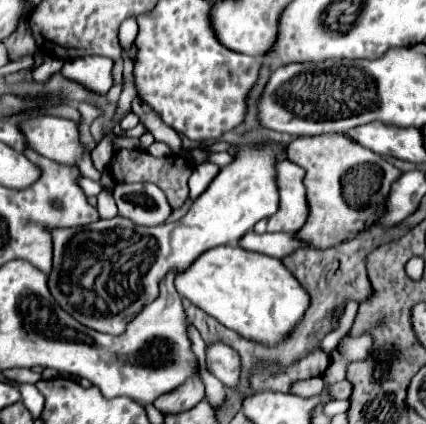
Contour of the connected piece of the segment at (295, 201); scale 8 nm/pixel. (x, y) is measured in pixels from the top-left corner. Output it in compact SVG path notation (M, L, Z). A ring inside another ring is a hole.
M280 160L278 162L278 190L280 190L280 210L276 216L270 216L262 222L258 222L254 226L254 232L262 234L262 232L298 232L304 222L306 222L306 214L308 214L308 206L306 206L306 190L302 184L304 178L304 170L300 166L290 164L288 160Z

